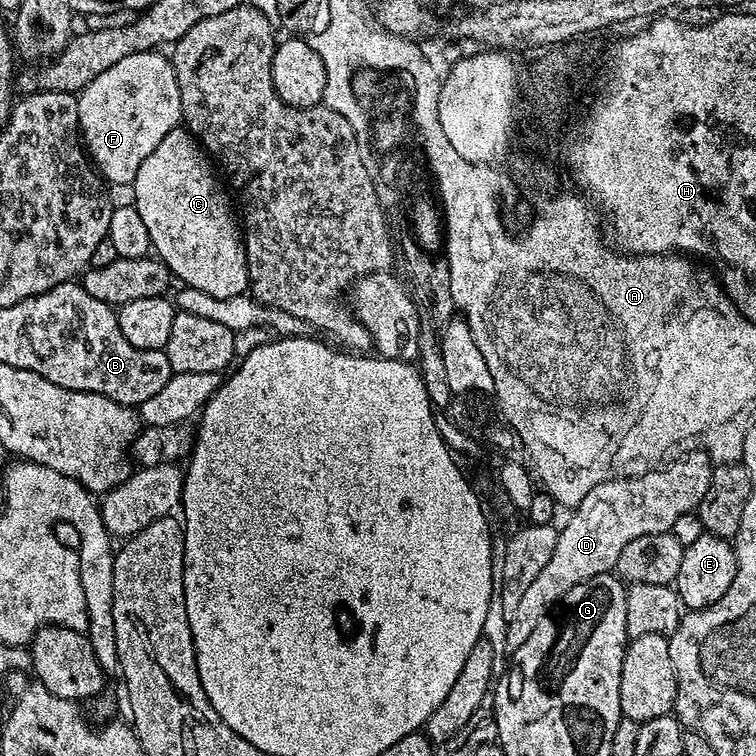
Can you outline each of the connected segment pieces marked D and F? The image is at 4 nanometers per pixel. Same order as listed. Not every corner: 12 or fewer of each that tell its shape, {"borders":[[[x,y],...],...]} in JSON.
{"borders":[[[704,456],[644,475],[630,510],[574,510],[508,622],[515,650],[574,586],[670,532],[710,486]],[[160,50],[102,70],[76,101],[82,143],[109,185],[182,120]]]}

